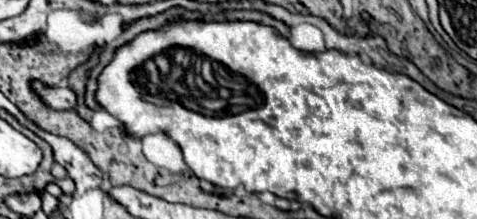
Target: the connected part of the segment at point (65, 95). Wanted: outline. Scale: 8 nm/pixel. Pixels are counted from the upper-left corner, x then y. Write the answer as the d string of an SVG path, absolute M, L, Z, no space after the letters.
M35 83L35 91L39 91L39 97L51 107L51 109L75 109L77 107L77 95L65 87L43 87L43 83Z

